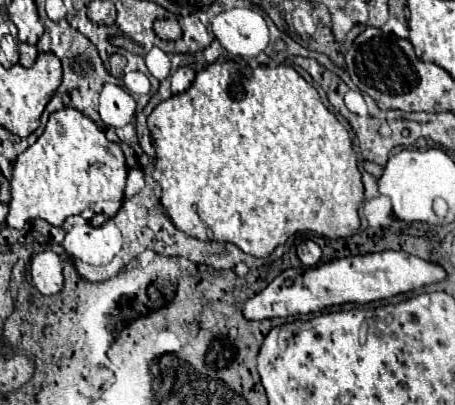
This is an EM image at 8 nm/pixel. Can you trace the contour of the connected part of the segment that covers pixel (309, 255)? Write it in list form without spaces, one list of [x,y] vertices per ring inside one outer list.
[[[306,240],[302,242],[298,248],[296,248],[296,254],[300,258],[302,264],[306,267],[315,266],[320,258],[322,258],[322,250],[316,242],[312,240]]]

